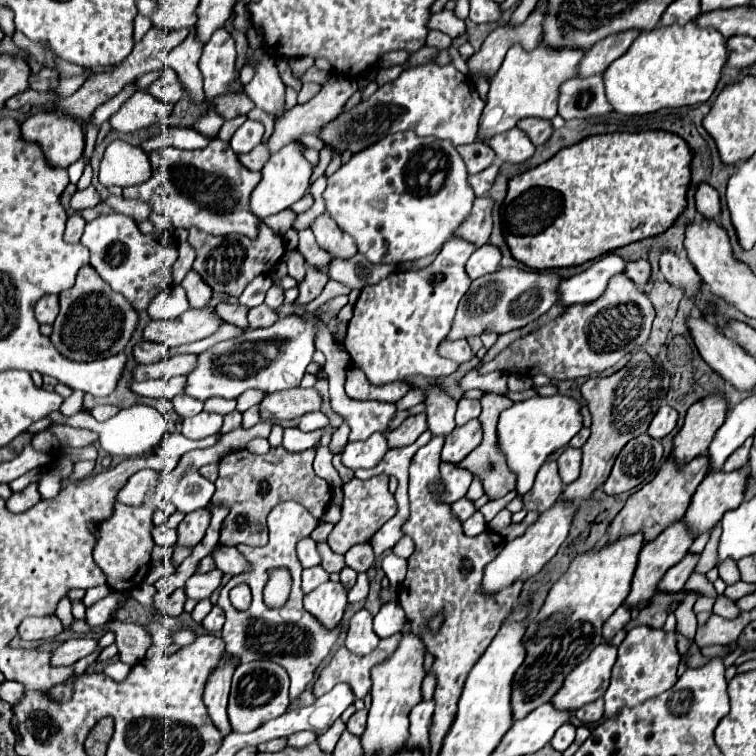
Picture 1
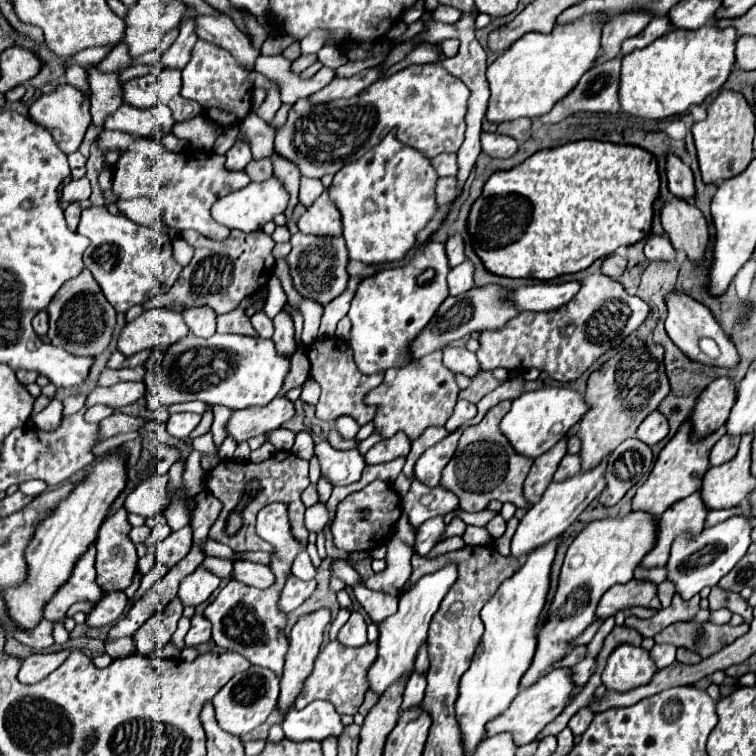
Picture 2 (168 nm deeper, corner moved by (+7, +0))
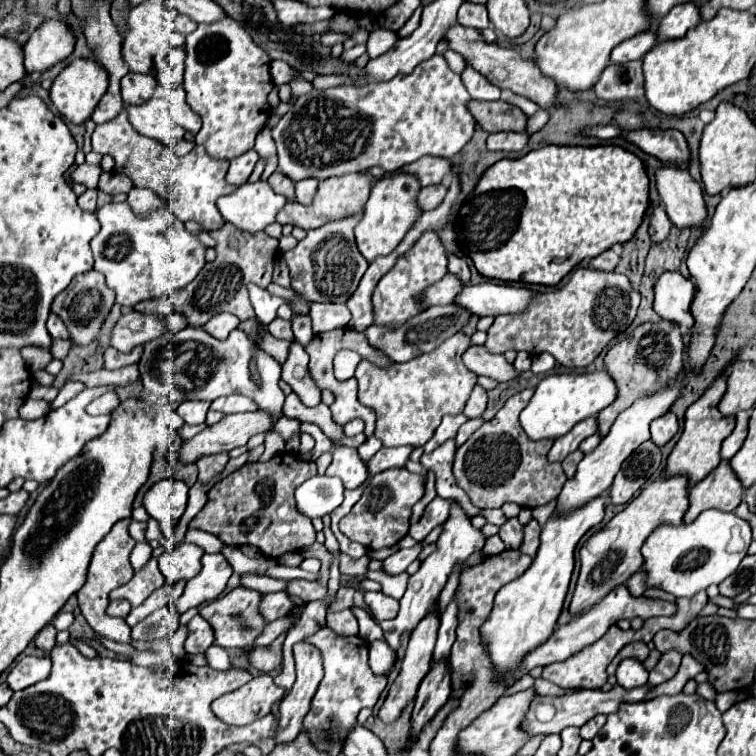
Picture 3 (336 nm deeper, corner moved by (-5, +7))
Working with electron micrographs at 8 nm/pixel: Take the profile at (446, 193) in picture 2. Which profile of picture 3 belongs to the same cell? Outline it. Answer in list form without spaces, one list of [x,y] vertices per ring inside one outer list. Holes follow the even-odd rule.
[[[440,183],[440,185],[430,185],[430,187],[424,187],[420,191],[420,207],[424,211],[430,211],[430,209],[436,209],[436,205],[442,203],[446,195],[446,187]]]

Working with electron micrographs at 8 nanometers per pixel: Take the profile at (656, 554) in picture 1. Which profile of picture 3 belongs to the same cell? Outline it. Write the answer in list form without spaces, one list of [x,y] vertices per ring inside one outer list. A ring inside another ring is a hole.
[[[722,461],[704,481],[690,487],[690,507],[684,515],[684,523],[688,525],[706,509],[734,511],[742,501],[742,491],[742,483],[732,473],[728,461]]]

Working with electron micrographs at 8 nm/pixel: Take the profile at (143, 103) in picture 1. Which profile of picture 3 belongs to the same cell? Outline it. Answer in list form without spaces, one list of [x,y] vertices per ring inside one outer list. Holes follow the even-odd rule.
[[[152,97],[143,105],[128,105],[128,119],[134,129],[150,139],[158,139],[164,145],[176,145],[184,137],[184,129],[176,125],[168,111],[168,101],[162,97]]]

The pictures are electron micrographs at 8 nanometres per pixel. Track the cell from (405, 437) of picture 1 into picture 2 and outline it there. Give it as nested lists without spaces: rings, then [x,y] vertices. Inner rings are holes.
[[[398,432],[396,436],[374,444],[368,450],[368,454],[364,456],[364,460],[366,460],[366,464],[382,464],[388,460],[396,460],[400,456],[406,456],[408,452],[410,452],[410,440],[406,438],[406,434]]]

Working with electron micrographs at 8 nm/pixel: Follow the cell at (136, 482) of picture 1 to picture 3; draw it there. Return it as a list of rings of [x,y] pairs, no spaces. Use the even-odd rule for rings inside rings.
[[[162,479],[154,483],[144,495],[144,509],[156,521],[160,521],[166,537],[174,535],[174,529],[186,509],[188,485],[180,479]]]

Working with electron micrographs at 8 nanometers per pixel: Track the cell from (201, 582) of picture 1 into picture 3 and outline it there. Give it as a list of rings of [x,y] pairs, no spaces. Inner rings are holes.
[[[206,553],[202,557],[200,573],[186,583],[182,597],[170,603],[172,609],[180,609],[180,613],[184,613],[190,607],[200,607],[202,603],[218,599],[220,593],[226,589],[230,575],[232,575],[232,565],[226,561],[224,555]]]

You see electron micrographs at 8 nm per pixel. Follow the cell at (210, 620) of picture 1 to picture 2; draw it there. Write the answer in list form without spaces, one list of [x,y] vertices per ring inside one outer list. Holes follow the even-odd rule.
[[[194,614],[192,620],[190,620],[190,624],[192,624],[192,626],[190,626],[190,630],[188,630],[186,638],[184,638],[186,646],[198,646],[198,644],[204,644],[204,642],[210,640],[212,626],[210,626],[210,622],[208,622],[204,616]]]

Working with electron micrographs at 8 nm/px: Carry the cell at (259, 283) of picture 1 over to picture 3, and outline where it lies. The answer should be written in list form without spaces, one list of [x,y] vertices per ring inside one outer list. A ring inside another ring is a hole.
[[[256,285],[250,289],[250,297],[252,297],[254,311],[256,311],[256,319],[262,325],[270,325],[270,321],[276,317],[276,309],[284,303],[284,299],[274,297],[266,289],[260,289]]]

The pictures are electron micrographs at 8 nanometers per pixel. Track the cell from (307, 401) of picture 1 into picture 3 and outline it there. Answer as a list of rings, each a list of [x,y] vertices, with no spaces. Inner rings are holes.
[[[264,409],[246,411],[246,413],[234,413],[226,415],[220,423],[206,427],[196,437],[182,443],[178,449],[178,457],[184,463],[192,463],[202,455],[232,451],[232,447],[246,445],[252,435],[266,433],[270,425],[274,423],[274,417],[270,413],[264,413]]]

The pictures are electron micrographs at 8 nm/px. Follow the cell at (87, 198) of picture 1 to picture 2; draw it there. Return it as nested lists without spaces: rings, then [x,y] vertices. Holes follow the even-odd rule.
[[[78,178],[78,180],[70,180],[68,184],[64,184],[62,188],[62,200],[66,202],[80,202],[80,200],[86,200],[90,196],[90,184],[88,184],[88,178]]]

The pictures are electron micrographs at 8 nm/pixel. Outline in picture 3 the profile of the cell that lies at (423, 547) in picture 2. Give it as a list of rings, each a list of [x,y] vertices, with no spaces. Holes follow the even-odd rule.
[[[422,541],[420,543],[416,543],[414,547],[410,547],[410,549],[400,549],[400,551],[396,551],[394,555],[390,555],[388,559],[384,559],[384,571],[388,571],[388,573],[392,573],[392,575],[396,575],[396,573],[400,573],[400,571],[406,571],[406,567],[420,555],[420,551],[422,551]]]

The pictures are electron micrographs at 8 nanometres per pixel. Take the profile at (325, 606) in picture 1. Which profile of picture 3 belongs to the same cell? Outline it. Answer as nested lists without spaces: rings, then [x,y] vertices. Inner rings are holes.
[[[300,641],[294,645],[294,659],[296,681],[290,693],[280,703],[280,725],[278,735],[274,737],[276,743],[292,741],[300,733],[302,719],[308,713],[310,701],[324,677],[322,653],[318,647],[310,645],[308,641]]]

